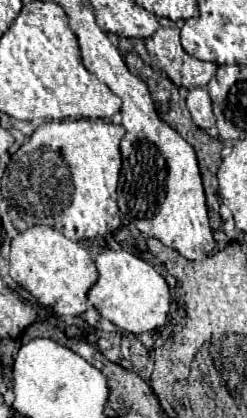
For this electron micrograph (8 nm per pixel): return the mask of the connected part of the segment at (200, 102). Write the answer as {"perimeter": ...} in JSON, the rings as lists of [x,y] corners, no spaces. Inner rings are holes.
{"perimeter":[[[192,88],[186,94],[186,108],[192,116],[192,122],[202,128],[208,130],[212,126],[216,126],[216,116],[212,109],[212,98],[208,96],[208,92],[204,88]]]}

